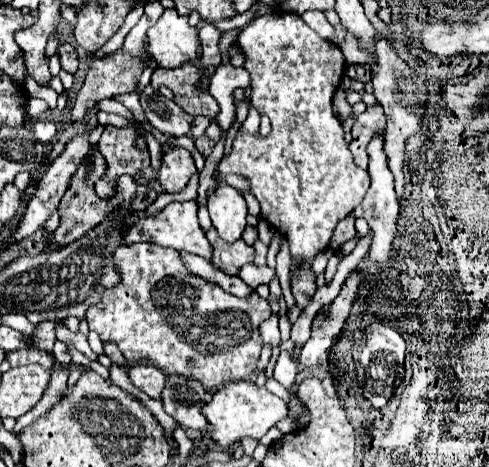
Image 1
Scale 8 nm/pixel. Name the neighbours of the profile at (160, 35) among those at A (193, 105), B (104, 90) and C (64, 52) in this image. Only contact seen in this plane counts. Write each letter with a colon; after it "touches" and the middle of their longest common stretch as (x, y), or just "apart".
A: touches (174, 68)
B: touches (147, 36)
C: apart

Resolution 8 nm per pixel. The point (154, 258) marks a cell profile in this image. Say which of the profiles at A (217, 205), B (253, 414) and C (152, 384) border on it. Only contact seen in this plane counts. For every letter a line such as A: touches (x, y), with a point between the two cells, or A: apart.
A: apart
B: touches (232, 380)
C: touches (153, 365)

